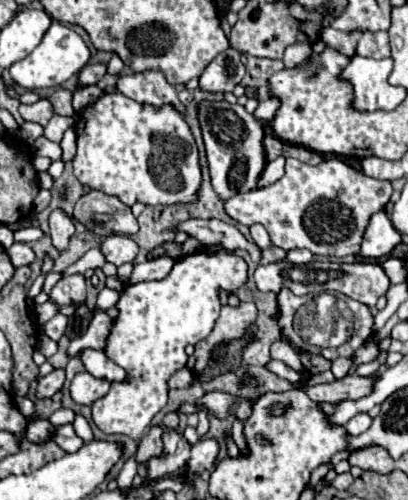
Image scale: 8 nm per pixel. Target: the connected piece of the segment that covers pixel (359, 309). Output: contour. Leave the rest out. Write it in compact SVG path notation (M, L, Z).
M344 297L344 301L348 303L348 307L350 307L352 313L354 313L354 333L352 333L352 337L350 337L346 343L342 343L340 347L326 347L326 359L330 359L330 361L334 361L336 357L350 357L350 355L352 355L360 345L364 345L364 343L370 339L370 335L372 335L374 317L372 317L370 309L368 309L366 305L354 301L354 299L348 299L348 297Z

